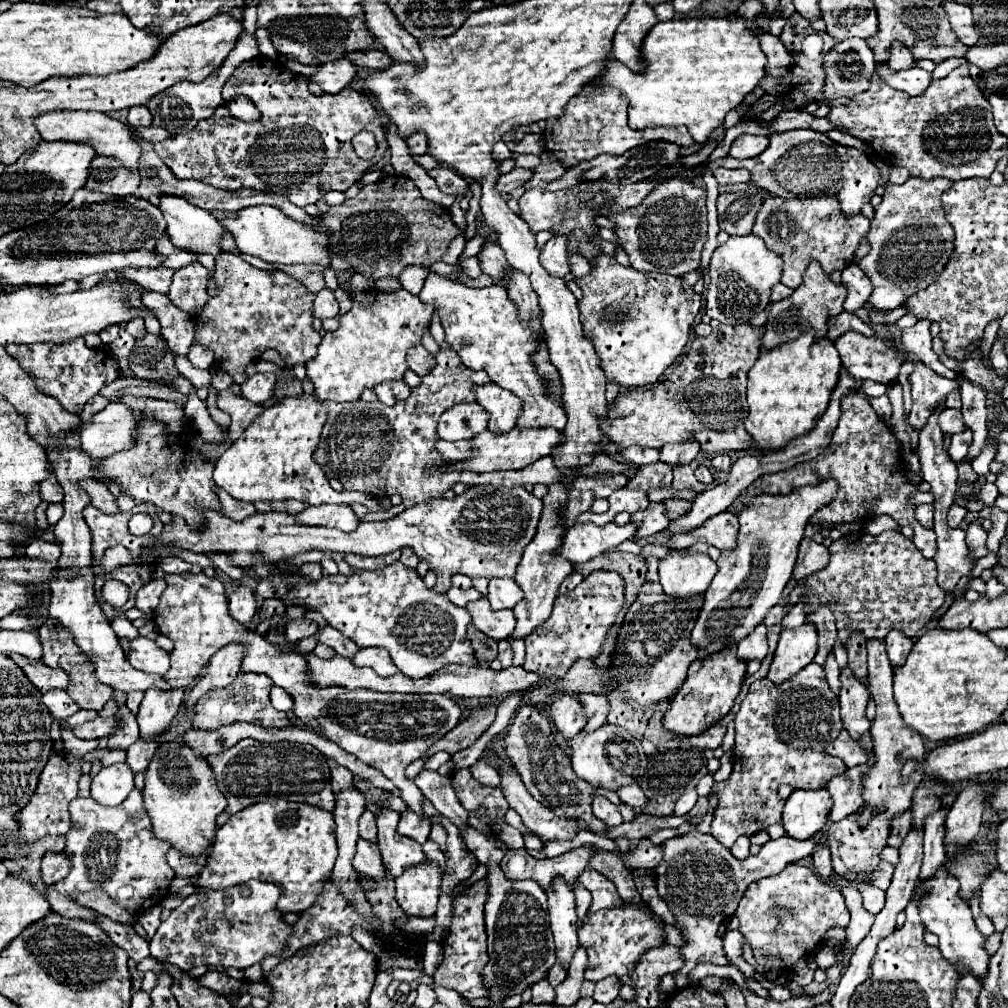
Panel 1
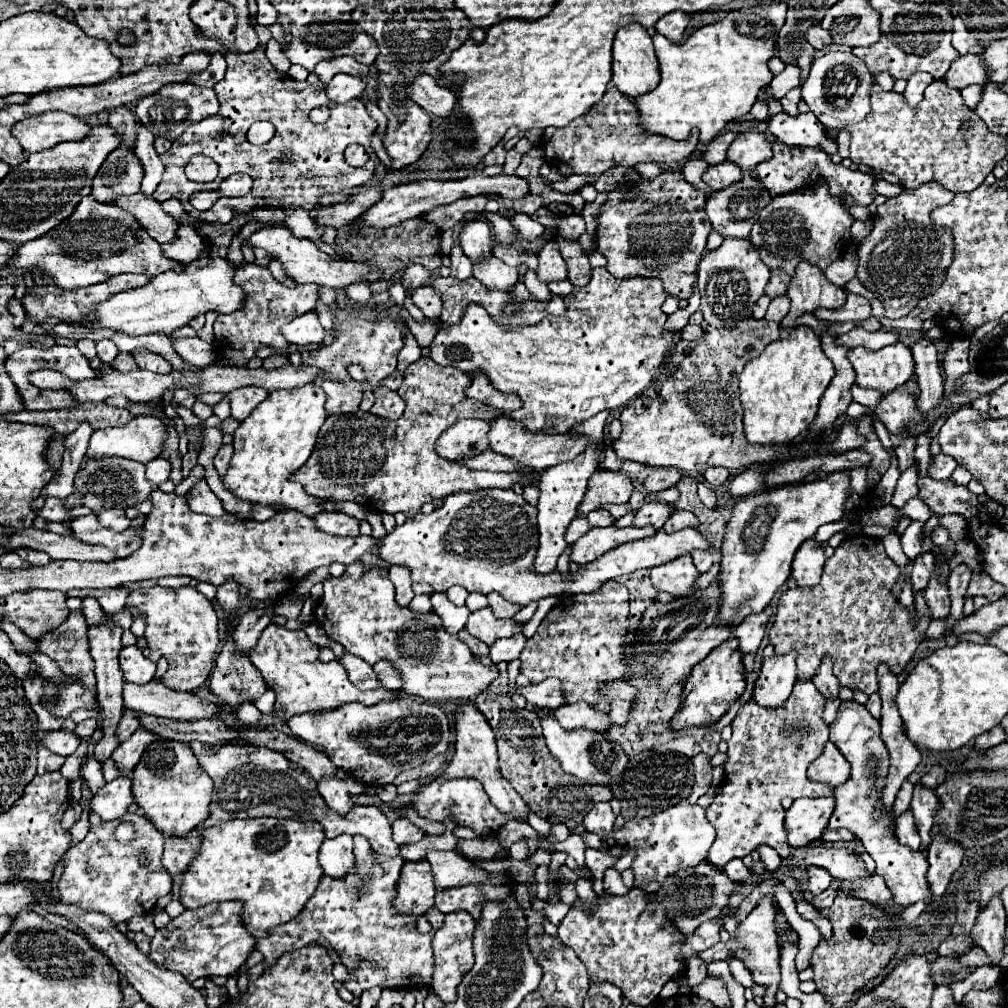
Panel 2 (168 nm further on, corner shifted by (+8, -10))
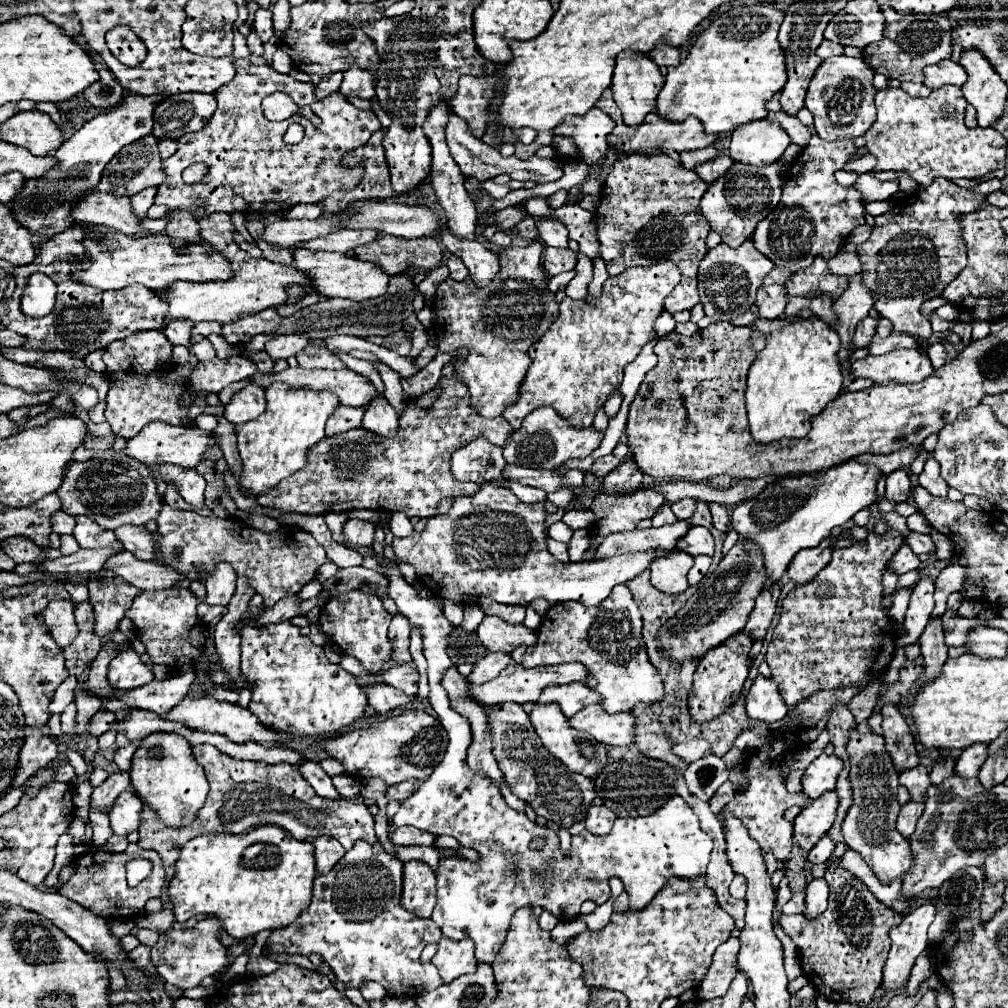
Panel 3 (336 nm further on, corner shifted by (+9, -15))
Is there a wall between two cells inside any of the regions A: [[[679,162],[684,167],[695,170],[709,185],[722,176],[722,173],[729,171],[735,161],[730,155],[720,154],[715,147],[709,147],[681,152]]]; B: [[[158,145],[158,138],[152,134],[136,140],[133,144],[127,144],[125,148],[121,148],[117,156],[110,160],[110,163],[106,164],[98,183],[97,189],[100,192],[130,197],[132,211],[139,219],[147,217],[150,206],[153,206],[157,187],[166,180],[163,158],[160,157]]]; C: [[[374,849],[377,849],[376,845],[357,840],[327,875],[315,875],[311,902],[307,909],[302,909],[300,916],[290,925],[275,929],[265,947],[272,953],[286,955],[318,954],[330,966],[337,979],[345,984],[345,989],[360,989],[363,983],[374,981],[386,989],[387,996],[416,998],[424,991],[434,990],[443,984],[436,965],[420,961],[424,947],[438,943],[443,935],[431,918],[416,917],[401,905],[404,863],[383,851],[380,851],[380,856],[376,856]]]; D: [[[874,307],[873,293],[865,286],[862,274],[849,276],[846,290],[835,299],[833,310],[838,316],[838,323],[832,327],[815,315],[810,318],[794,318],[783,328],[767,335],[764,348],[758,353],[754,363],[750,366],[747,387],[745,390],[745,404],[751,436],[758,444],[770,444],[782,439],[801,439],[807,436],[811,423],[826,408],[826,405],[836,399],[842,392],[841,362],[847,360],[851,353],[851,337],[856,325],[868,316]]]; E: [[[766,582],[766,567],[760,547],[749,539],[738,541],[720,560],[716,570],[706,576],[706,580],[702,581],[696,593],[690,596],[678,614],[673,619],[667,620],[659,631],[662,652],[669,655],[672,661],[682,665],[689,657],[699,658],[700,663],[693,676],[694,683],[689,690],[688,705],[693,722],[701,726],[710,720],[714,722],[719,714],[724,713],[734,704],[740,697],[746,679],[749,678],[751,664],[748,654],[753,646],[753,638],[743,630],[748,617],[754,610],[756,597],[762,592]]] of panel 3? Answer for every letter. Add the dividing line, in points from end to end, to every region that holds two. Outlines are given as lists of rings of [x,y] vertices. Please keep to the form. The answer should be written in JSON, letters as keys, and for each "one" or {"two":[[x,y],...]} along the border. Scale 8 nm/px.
{"A":{"two":[[718,152],[713,157],[702,160],[692,168]]},"B":{"two":[[156,187],[145,187],[130,197]]},"C":"one","D":{"two":[[835,327],[834,329],[838,333],[840,341],[837,355],[841,361]]},"E":{"two":[[742,631],[737,631],[730,635],[698,657]]}}

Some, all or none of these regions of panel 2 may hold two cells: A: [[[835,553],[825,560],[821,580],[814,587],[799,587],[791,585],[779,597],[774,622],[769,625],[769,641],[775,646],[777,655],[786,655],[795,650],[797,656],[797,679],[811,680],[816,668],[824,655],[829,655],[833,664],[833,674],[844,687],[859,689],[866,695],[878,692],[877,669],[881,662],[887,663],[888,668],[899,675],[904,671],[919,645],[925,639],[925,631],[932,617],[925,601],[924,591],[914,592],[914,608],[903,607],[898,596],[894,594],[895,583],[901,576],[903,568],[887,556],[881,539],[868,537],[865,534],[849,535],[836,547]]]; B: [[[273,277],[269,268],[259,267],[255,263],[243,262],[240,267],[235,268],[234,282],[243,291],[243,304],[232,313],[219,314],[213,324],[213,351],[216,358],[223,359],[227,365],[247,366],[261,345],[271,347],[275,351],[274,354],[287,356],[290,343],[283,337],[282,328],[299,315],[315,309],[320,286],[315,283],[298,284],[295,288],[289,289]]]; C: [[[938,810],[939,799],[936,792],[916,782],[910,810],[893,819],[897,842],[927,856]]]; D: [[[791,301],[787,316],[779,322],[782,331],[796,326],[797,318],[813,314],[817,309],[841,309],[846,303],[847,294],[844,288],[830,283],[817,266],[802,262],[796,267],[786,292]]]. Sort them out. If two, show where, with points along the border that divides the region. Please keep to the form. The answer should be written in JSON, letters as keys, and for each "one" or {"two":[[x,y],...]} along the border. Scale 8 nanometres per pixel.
{"A":"one","B":"one","C":{"two":[[911,810],[919,835],[920,850]]},"D":"one"}

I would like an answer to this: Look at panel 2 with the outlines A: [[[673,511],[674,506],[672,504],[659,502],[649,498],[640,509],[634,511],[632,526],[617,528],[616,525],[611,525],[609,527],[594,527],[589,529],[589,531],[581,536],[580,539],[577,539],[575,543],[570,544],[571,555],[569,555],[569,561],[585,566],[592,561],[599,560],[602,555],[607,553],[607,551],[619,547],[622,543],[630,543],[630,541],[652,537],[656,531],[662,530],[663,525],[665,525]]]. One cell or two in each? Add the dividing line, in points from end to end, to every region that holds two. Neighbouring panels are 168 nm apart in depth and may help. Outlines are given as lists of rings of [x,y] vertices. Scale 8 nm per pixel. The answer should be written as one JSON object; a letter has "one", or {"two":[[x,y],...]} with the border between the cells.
{"A":{"two":[[632,526],[650,525],[654,528],[655,532]]}}

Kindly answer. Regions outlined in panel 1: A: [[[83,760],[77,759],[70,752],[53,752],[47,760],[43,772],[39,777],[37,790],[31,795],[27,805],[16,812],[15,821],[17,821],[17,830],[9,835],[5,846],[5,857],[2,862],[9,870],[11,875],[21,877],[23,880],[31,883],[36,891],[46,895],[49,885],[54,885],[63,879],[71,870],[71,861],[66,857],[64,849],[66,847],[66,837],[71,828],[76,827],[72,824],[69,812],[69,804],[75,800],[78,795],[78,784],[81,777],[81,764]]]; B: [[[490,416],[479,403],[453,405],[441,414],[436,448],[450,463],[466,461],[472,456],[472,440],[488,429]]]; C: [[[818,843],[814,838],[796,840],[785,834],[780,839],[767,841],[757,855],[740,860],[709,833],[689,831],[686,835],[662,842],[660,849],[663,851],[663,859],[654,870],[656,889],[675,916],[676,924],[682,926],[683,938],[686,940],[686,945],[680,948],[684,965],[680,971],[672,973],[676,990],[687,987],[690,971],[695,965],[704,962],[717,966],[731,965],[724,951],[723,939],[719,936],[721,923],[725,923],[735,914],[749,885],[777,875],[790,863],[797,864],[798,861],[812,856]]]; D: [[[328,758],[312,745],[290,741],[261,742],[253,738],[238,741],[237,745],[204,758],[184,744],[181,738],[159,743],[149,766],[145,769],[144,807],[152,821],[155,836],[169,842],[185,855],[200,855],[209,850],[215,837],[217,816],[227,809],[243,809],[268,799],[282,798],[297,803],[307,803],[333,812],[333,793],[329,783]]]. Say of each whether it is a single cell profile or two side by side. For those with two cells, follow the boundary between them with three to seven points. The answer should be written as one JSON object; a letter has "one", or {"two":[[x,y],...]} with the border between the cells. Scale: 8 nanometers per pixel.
{"A":{"two":[[64,852],[49,851],[40,860],[40,879],[47,886]]},"B":{"two":[[440,438],[452,441],[460,439],[471,440]]},"C":"one","D":{"two":[[206,758],[205,760],[214,773],[215,784],[226,800],[226,807]]}}

